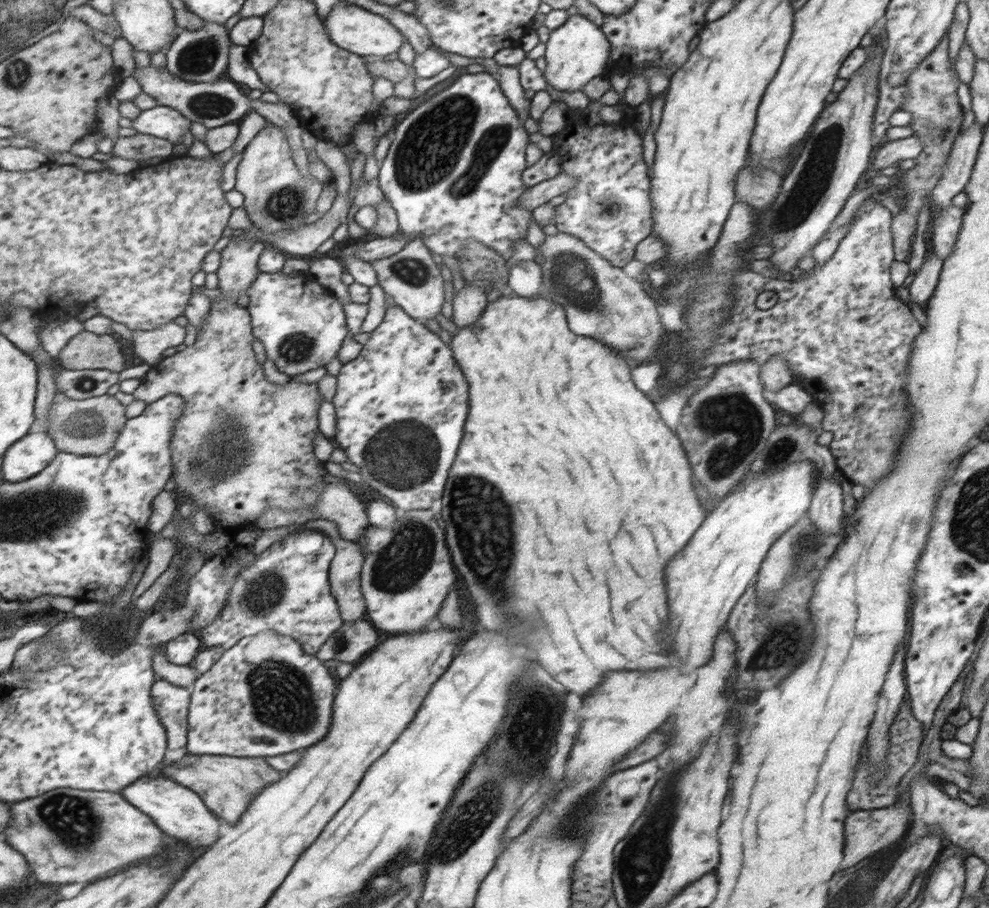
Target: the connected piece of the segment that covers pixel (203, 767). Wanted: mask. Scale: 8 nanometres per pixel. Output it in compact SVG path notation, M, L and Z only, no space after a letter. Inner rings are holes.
M185 754L176 763L167 763L162 768L162 774L168 778L193 789L200 794L205 804L222 820L237 822L249 804L259 796L270 784L281 780L281 772L269 768L265 758L247 758L229 755L194 755Z

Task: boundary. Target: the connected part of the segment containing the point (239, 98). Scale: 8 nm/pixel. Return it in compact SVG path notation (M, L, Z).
M149 65L142 69L137 66L133 76L140 82L147 94L156 97L161 106L168 106L183 112L193 122L199 122L207 129L240 122L251 110L253 102L233 80L219 79L217 82L189 82L173 76L168 69Z

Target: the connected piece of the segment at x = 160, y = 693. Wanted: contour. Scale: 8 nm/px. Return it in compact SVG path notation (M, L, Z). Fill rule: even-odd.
M157 678L153 685L153 703L169 733L169 748L179 750L188 746L190 724L188 716L192 690Z

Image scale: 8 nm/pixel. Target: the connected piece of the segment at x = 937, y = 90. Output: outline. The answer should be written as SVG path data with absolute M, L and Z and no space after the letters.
M943 36L935 50L917 66L916 70L906 76L904 84L904 87L908 88L908 98L904 100L900 109L911 114L908 126L912 135L920 140L923 149L921 154L913 158L915 166L901 176L898 185L905 195L905 206L901 215L897 215L897 219L892 221L891 231L894 233L896 259L903 262L906 262L910 255L911 234L916 230L919 209L929 201L933 188L939 183L941 172L952 150L953 138L960 134L961 108L955 96L958 78L955 78L955 74L949 68L947 43L946 36Z

